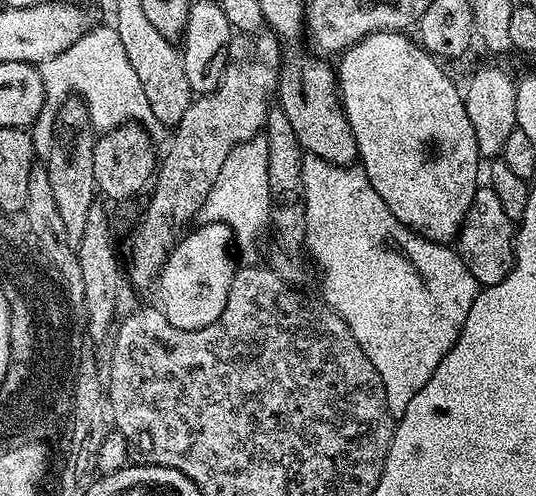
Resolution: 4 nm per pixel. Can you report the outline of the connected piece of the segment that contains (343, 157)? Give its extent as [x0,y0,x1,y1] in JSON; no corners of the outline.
[276,52,358,166]

